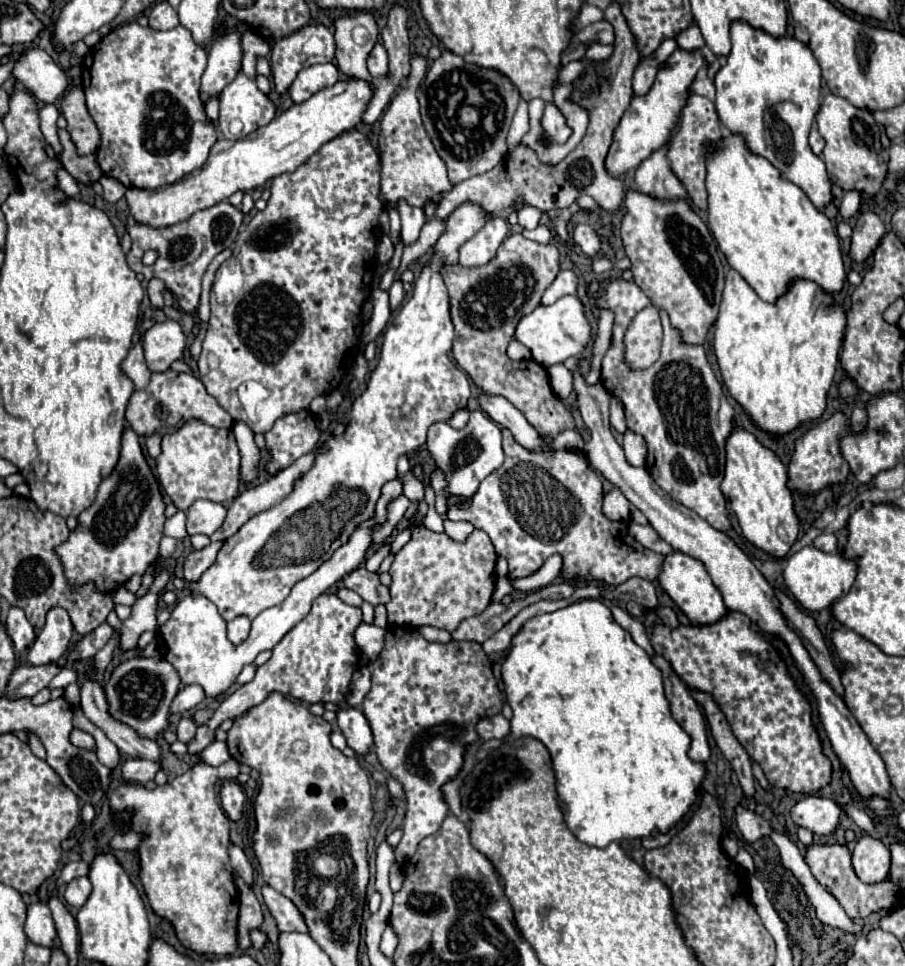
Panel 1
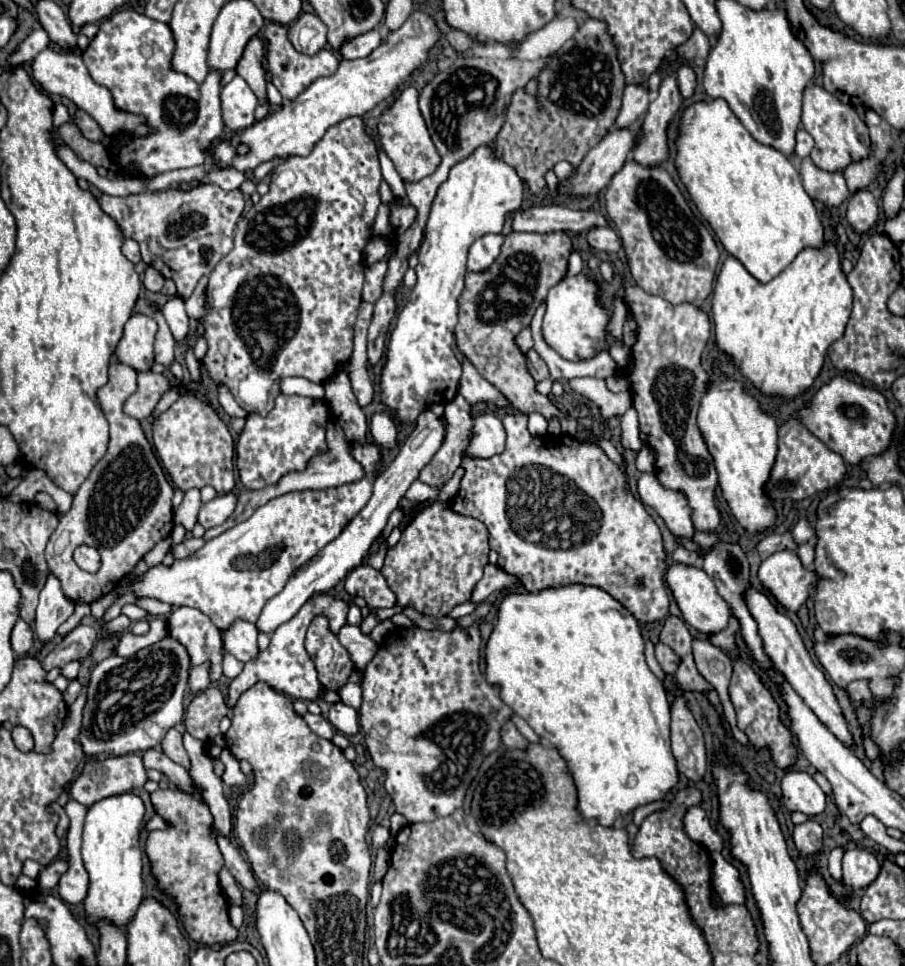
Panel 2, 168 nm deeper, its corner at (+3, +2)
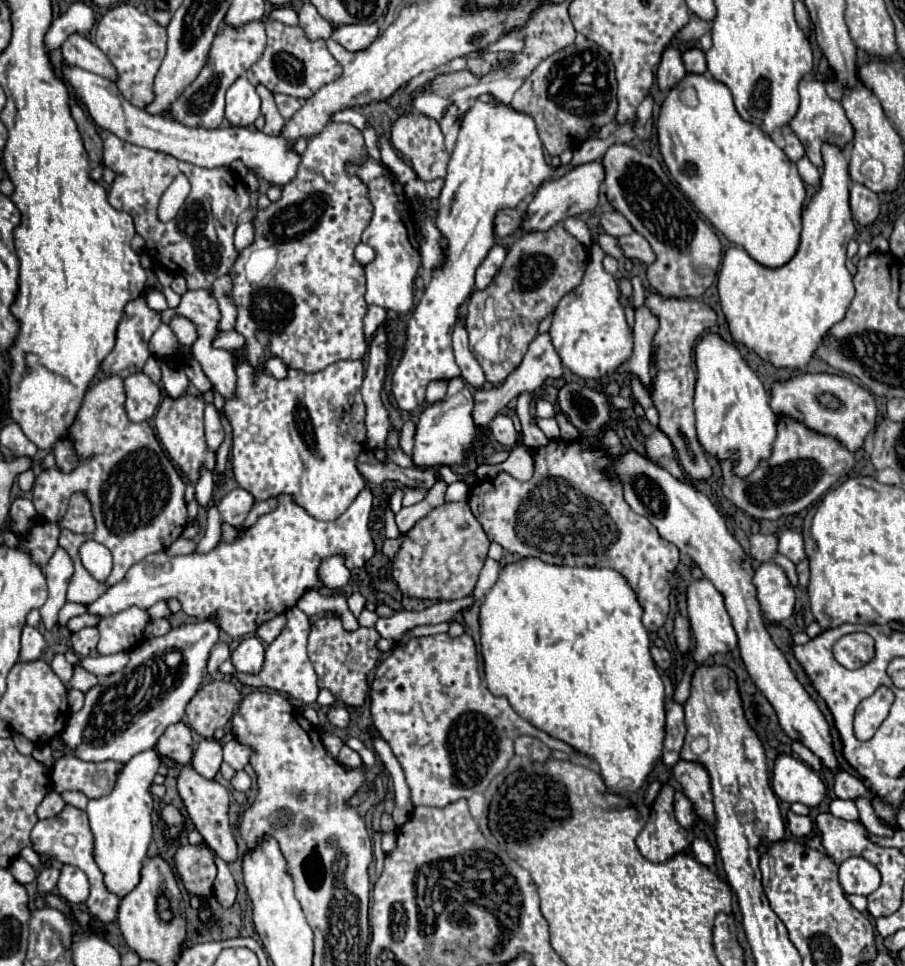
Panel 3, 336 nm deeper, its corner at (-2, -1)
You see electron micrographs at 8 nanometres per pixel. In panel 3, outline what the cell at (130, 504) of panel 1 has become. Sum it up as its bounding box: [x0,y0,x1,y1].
[31,376,187,604]

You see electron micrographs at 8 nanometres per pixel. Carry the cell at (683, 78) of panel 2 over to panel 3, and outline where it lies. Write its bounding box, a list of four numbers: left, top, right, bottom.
[683,48,707,74]

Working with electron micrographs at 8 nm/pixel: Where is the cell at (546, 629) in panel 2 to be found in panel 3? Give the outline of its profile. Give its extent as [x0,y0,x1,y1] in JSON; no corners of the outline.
[481,558,665,794]

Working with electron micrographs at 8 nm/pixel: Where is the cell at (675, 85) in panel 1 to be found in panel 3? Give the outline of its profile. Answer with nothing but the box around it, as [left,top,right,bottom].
[523,160,605,232]

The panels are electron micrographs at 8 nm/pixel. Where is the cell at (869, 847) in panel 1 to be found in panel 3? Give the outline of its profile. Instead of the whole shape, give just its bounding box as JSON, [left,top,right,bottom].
[839,858,881,896]

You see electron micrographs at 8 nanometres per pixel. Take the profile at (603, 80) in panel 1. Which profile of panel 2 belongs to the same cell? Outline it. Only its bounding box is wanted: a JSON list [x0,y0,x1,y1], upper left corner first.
[496,19,626,195]

